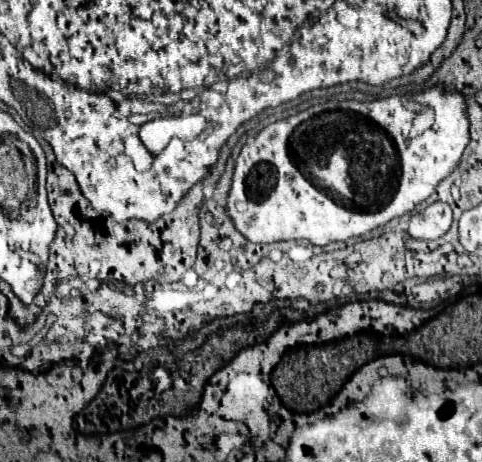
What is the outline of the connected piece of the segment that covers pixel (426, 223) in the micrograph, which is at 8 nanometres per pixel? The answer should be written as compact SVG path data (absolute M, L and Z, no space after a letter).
M430 204L414 214L408 224L408 236L414 240L436 240L448 232L452 220L446 218L446 204Z

